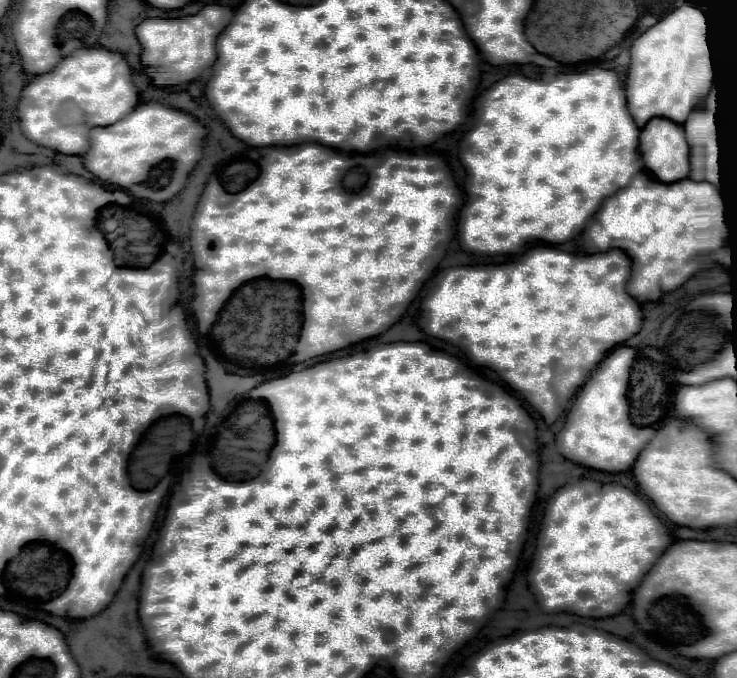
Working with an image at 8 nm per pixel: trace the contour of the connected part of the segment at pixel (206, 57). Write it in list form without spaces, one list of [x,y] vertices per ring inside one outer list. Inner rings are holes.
[[[205,4],[197,14],[185,18],[147,18],[137,26],[137,38],[143,46],[141,62],[157,86],[175,86],[197,78],[217,60],[215,40],[231,22],[233,8]]]

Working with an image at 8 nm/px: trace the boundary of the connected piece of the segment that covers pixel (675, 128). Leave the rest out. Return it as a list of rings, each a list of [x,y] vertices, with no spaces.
[[[651,118],[641,130],[641,146],[645,168],[661,182],[677,182],[689,176],[689,144],[685,142],[685,130],[681,124],[669,118]]]

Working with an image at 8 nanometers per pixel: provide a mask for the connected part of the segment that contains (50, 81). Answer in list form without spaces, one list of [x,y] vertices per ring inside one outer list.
[[[93,46],[75,50],[49,74],[35,76],[21,94],[19,120],[29,140],[63,154],[85,154],[89,148],[89,130],[93,126],[109,126],[129,114],[137,104],[139,92],[125,56]]]

